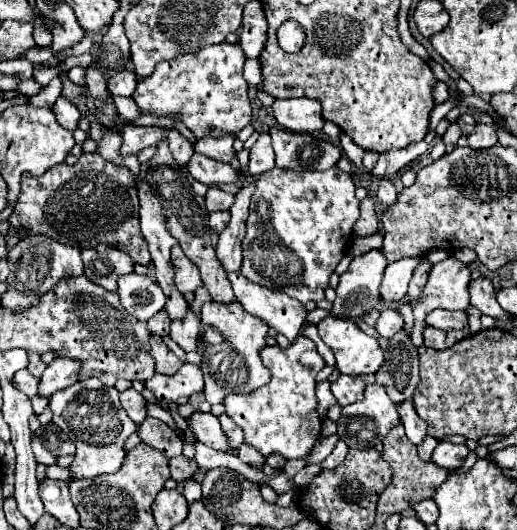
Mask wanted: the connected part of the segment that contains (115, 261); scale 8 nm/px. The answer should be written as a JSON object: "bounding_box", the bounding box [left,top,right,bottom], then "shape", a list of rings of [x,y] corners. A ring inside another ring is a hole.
{"bounding_box":[83,246,135,290],"shape":[[[97,246],[93,250],[83,250],[85,276],[103,286],[105,290],[117,290],[117,278],[131,274],[135,264],[127,254],[121,254],[113,246]]]}

